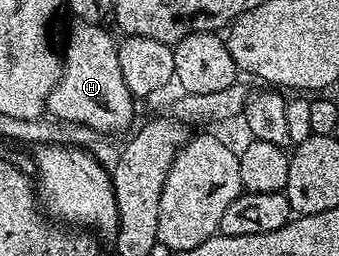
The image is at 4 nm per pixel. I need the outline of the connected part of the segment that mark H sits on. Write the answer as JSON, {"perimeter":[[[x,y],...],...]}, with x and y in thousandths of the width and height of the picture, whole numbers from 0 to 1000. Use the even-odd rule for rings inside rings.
{"perimeter":[[[230,78],[212,90],[198,133],[198,184],[180,195],[174,309],[139,379],[136,441],[177,477],[260,492],[295,527],[363,508],[383,484],[404,398],[381,344],[369,344],[369,309],[357,301],[342,152],[327,152],[295,90]]]}

